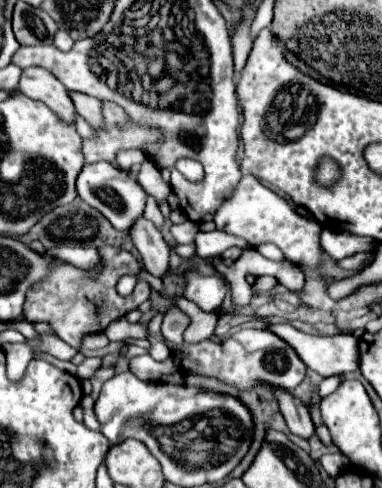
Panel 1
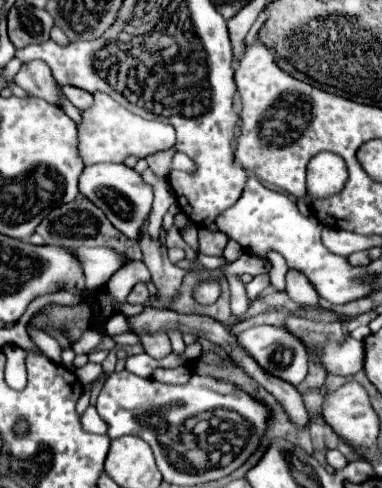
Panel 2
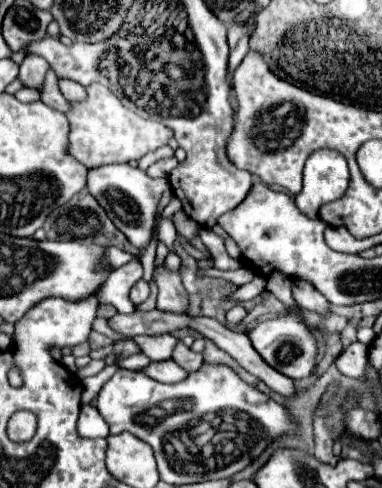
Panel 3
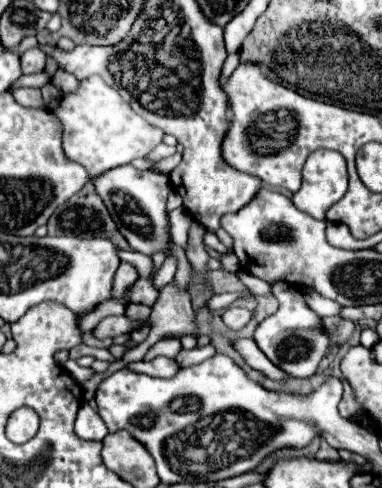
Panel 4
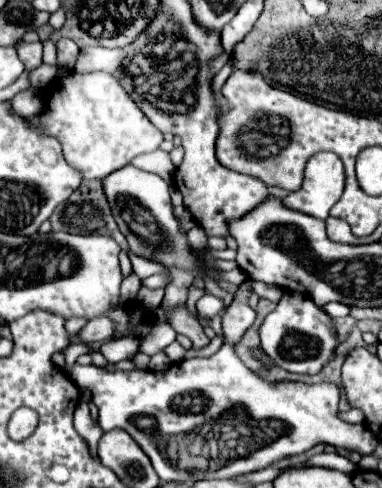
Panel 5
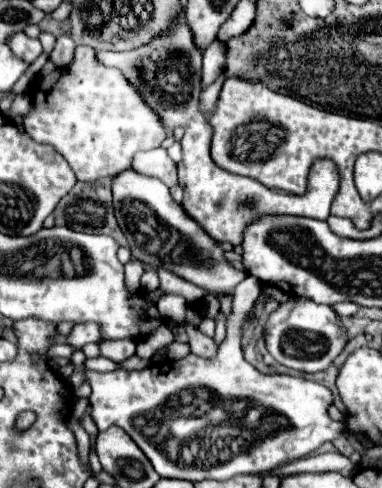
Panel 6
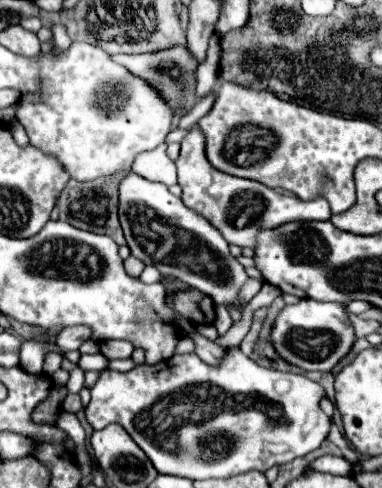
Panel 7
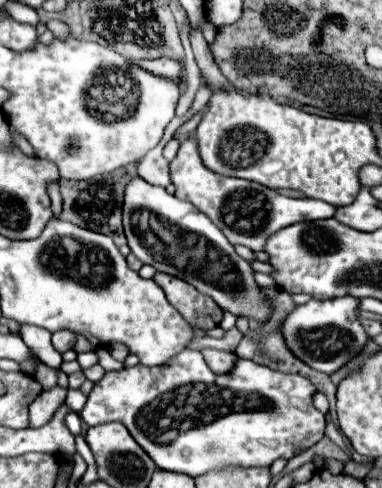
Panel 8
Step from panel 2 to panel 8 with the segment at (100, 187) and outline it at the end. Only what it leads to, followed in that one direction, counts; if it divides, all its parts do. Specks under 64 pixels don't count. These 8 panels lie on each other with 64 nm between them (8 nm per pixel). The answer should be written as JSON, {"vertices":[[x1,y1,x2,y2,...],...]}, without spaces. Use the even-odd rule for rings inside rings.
{"vertices":[[136,176,132,182,126,184,124,190,124,206,122,206,122,222,124,222,124,234,128,238,128,246,132,254,142,260,144,264,152,264,158,272,172,274,188,284,192,284,198,292,208,294,214,298,214,302,222,308,232,312,234,316,246,316,246,318,256,318,258,322,266,322,270,318,272,306,262,298,260,286,254,282,252,268,246,260,242,260,236,252,234,246,224,238,224,234,204,216,198,208,192,204,178,200,176,196,168,194,162,186,148,184,140,176]]}

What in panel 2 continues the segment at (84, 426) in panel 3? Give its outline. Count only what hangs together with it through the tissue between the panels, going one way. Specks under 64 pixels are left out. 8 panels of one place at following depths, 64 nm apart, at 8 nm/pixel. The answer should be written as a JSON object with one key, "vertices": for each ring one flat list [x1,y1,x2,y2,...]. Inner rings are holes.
{"vertices":[[92,404,86,408,86,412,84,412,84,416,82,416,82,426,84,426,84,430,94,432,94,434,104,434,104,432,106,432,106,424,104,424,104,420,98,416,98,412,96,412,96,408,94,408]]}

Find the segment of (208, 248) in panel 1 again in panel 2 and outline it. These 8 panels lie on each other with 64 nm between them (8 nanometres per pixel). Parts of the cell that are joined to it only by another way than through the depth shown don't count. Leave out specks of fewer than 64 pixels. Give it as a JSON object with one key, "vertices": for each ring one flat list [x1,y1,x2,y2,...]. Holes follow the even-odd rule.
{"vertices":[[200,228,200,236,198,236,198,254,208,254,208,256,222,256,226,244,228,244,228,236,222,232,210,232,206,228]]}

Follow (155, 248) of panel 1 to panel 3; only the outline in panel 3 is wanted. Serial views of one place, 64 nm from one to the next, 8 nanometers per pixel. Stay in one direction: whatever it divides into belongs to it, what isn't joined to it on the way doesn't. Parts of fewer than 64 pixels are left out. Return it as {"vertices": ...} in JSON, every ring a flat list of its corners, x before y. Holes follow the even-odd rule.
{"vertices":[[164,264,154,266,154,282,158,286,158,310,182,314,188,308,188,296,180,280,180,270,172,272]]}

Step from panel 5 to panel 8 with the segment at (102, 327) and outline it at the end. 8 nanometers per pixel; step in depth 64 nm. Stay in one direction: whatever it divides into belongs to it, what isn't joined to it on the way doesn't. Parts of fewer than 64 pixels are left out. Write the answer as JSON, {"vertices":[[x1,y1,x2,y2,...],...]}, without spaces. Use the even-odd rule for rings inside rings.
{"vertices":[[60,330,60,332,54,332,52,334,52,344,58,352,66,352,70,348,74,348,74,342,76,342,76,332,68,332,68,330]]}

